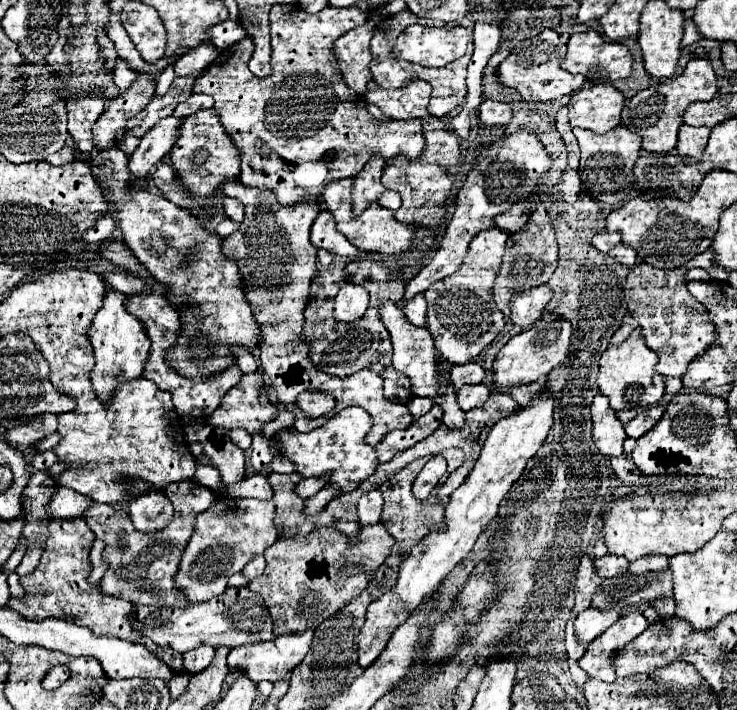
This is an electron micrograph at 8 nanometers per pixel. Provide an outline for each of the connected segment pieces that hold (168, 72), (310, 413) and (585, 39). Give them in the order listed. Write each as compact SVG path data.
M175 56L171 58L171 64L165 68L165 70L161 70L161 74L157 76L157 94L163 94L163 92L167 92L167 88L169 88L169 84L173 82L173 64L175 64Z
M303 390L297 396L295 406L305 414L305 418L319 418L335 408L335 398L319 390Z
M595 30L573 34L567 42L567 54L561 62L563 70L571 74L583 74L591 84L603 84L603 82L615 82L621 78L629 78L633 68L633 56L629 48L621 42L607 42L603 40Z

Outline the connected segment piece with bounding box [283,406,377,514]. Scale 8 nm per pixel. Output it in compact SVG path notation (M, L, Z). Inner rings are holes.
M351 406L351 408L343 408L341 412L337 412L321 428L317 428L313 432L301 434L295 428L289 428L287 434L283 434L283 446L287 446L285 456L291 462L295 462L297 472L303 478L321 476L321 474L331 472L327 486L323 490L319 490L313 498L307 500L307 504L305 504L307 514L317 514L319 510L323 510L323 504L327 504L331 498L335 498L335 494L357 488L369 474L373 474L373 470L377 466L377 454L375 454L373 446L367 446L363 442L369 428L371 428L369 412L363 410L361 406Z

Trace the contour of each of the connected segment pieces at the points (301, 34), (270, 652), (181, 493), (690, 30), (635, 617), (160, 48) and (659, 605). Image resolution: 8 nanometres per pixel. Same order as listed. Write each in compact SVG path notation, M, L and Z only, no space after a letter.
M275 4L275 6L271 8L271 16L269 16L269 22L271 22L271 50L273 50L273 52L271 52L271 66L273 66L273 70L271 70L271 74L269 74L267 78L257 78L255 74L249 72L247 62L249 62L249 58L251 58L253 54L254 42L253 38L243 38L243 40L237 42L235 46L225 48L225 50L219 54L219 58L217 58L211 66L207 66L207 70L203 70L203 76L199 76L199 78L195 80L195 84L193 84L193 92L199 92L199 94L205 92L205 94L213 96L213 100L215 100L213 108L217 110L217 114L219 114L219 118L221 118L221 126L225 128L227 136L233 140L235 148L239 150L239 156L241 156L241 174L239 174L239 182L241 182L243 186L253 186L253 188L261 188L261 190L271 190L281 206L295 206L295 204L305 202L305 198L321 200L321 194L323 194L325 186L327 186L329 182L333 182L333 180L341 180L357 176L357 174L363 170L363 164L369 162L369 156L371 156L371 154L379 154L379 156L383 156L385 164L389 164L389 160L393 160L393 158L397 158L397 156L405 156L407 160L417 160L417 158L421 158L421 154L423 154L423 146L425 146L423 122L421 122L419 118L379 122L377 118L373 118L373 116L367 111L367 104L365 101L363 104L362 96L359 96L355 90L351 90L349 86L345 86L341 74L337 72L335 58L333 58L333 50L331 50L333 42L335 42L341 34L345 34L345 32L349 32L351 28L363 24L367 18L369 18L369 12L361 12L361 10L355 10L355 8L333 8L333 6L325 6L325 8L323 8L321 12L317 12L317 14L307 14L307 12L303 12L297 4L293 4L293 6Z
M305 630L301 634L283 634L283 636L277 636L269 642L257 642L257 644L251 644L251 646L233 648L227 656L227 664L229 664L229 668L245 670L245 674L253 682L261 682L261 680L277 682L285 674L289 674L305 658L305 654L311 648L311 642L313 642L313 630Z
M181 480L173 482L165 488L165 494L171 498L175 506L173 520L167 528L159 532L139 532L133 528L131 520L127 518L123 508L107 506L93 502L89 510L85 510L85 520L89 528L95 532L97 538L105 540L105 560L109 564L109 570L101 578L101 590L105 594L113 594L119 598L125 598L133 604L147 604L147 606L183 606L189 604L183 596L179 596L179 590L175 590L173 576L179 566L179 558L183 554L183 548L187 546L187 540L191 538L195 516L203 510L207 510L213 500L217 498L215 492L207 486L201 486L193 480Z
M685 20L685 34L683 34L681 46L689 46L689 44L693 44L699 38L701 38L701 34L695 30L695 24L691 20Z
M631 612L621 616L611 628L607 628L597 640L593 640L587 652L579 658L579 666L597 680L613 682L615 680L615 666L613 656L619 648L627 646L635 636L639 636L649 622L641 612Z
M137 1L127 2L127 6L123 6L120 19L143 60L155 62L163 56L167 34L153 7Z
M663 598L659 602L651 602L651 606L659 612L661 618L669 618L669 616L675 614L675 604L673 602L675 602L673 598Z

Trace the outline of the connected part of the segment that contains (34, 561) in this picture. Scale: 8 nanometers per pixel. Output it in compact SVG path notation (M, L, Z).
M31 546L31 548L27 548L27 552L25 552L21 564L17 566L17 574L19 574L19 576L25 576L25 574L29 574L31 570L35 570L35 566L39 564L41 552L43 552L43 548L39 548L39 546Z

